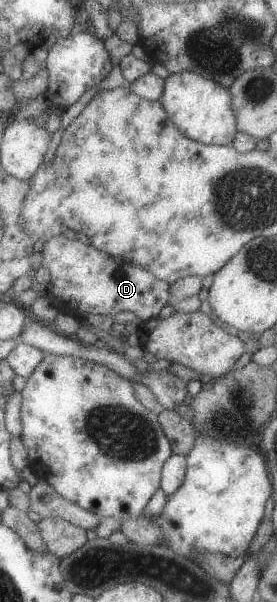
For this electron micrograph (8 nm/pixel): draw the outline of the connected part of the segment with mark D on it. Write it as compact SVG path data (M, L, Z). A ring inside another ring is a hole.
M64 234L48 239L42 247L41 265L51 273L52 291L60 301L78 309L85 321L90 315L112 315L132 311L136 318L124 324L128 339L134 339L139 325L148 318L158 318L160 310L169 303L170 285L158 279L147 269L119 257L112 257L93 244L86 245L78 239L68 239Z

